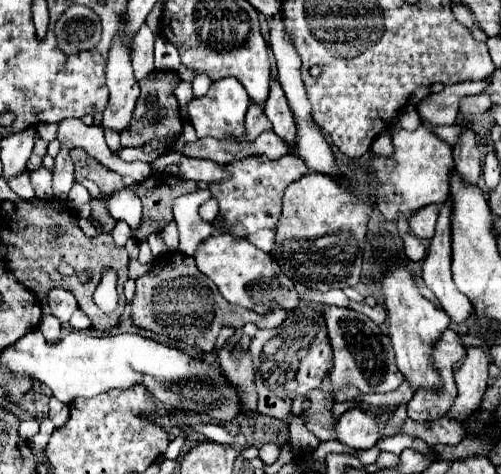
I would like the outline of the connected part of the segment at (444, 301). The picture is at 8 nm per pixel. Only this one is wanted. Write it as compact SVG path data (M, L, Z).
M447 201L441 207L439 219L437 219L437 231L435 231L435 237L431 239L431 245L429 245L425 263L423 263L421 277L423 277L425 285L433 291L433 295L439 301L441 309L451 317L451 321L453 323L463 323L473 313L473 307L471 307L471 301L455 287L453 277L451 277L451 227L449 227L449 223L451 223L451 201Z

